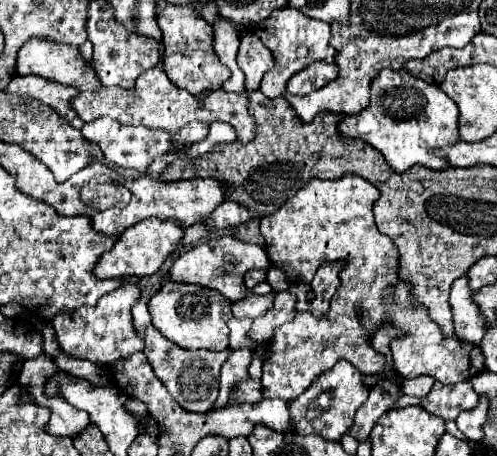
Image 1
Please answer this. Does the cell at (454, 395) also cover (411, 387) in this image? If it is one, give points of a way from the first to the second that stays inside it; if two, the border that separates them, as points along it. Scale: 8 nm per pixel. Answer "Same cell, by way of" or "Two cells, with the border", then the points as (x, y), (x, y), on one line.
Two cells, with the border (421, 399), (423, 399), (430, 392), (431, 386), (433, 386), (434, 381)

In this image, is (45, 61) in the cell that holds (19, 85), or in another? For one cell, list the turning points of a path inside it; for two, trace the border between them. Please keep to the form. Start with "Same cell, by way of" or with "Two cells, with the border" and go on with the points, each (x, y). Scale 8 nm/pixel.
Two cells, with the border (16, 75), (41, 76), (41, 78), (53, 80), (53, 82), (58, 82), (63, 86), (72, 86), (73, 88), (76, 88), (78, 90), (78, 93)

